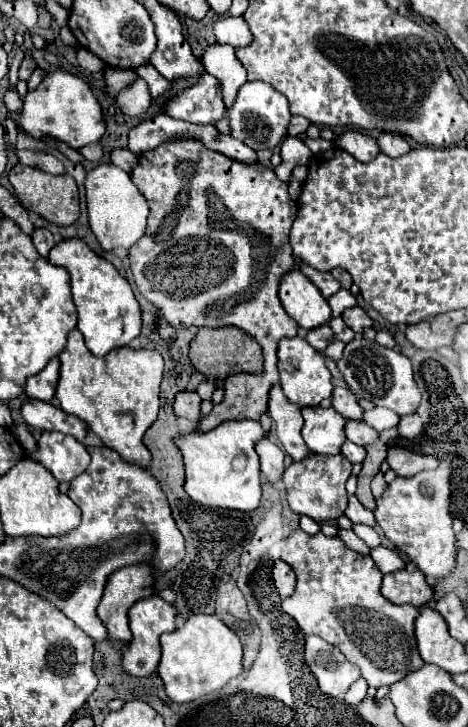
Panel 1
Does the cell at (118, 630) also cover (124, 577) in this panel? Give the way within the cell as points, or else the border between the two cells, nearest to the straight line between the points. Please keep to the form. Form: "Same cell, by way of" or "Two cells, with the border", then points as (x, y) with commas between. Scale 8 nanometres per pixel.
Same cell, by way of (122, 586)

